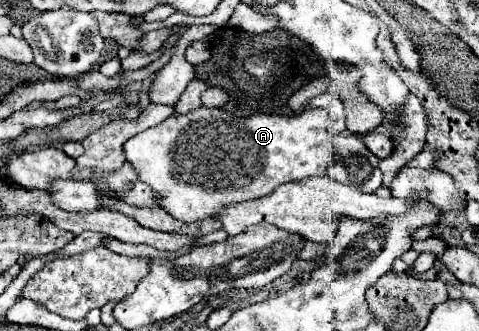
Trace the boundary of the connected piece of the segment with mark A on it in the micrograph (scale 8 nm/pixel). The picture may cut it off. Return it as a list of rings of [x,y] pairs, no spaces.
[[[200,106],[188,114],[174,114],[158,126],[132,136],[124,144],[124,156],[138,178],[152,188],[162,210],[180,222],[202,222],[216,218],[224,206],[262,198],[280,184],[324,176],[328,164],[332,164],[332,136],[326,130],[326,118],[328,110],[324,108],[310,108],[294,116],[252,114],[238,118],[222,108]]]

